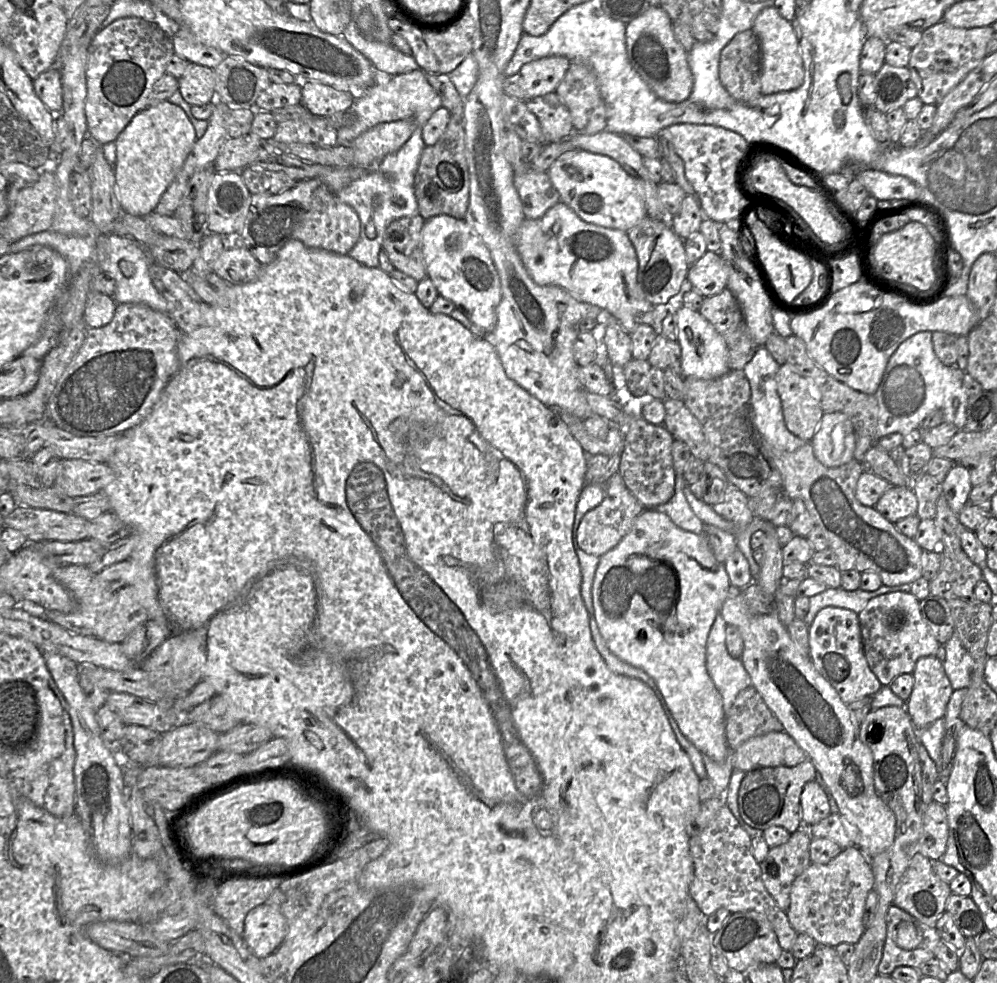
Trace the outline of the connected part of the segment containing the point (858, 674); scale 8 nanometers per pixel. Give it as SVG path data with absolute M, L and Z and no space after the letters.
M830 606L817 613L809 626L809 657L819 674L847 705L872 697L883 686L867 663L858 614L849 609Z

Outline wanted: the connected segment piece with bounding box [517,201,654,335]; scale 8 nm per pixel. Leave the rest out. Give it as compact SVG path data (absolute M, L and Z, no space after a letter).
M563 201L550 208L541 218L524 220L517 233L517 250L535 283L559 286L577 300L601 308L630 335L637 327L638 316L654 307L646 300L638 283L638 259L627 232L587 223Z

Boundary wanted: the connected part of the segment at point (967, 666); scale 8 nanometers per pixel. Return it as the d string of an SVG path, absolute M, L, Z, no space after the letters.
M955 630L943 645L946 650L943 666L953 690L968 688L974 666L973 658L963 646Z

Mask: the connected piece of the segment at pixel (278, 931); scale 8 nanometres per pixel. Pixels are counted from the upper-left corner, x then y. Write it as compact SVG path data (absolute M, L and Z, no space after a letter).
M268 903L250 910L245 918L242 938L259 959L273 952L287 934L287 921L280 910Z

